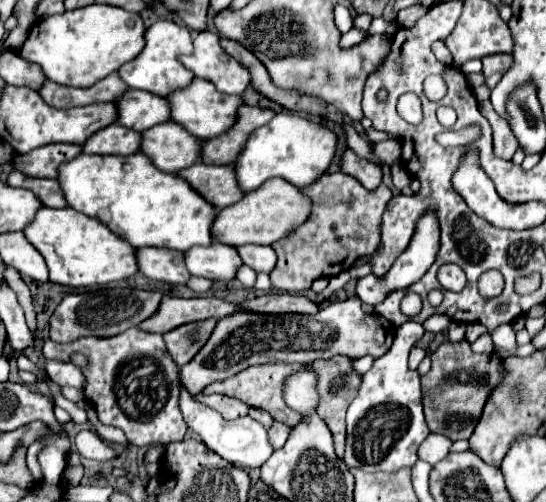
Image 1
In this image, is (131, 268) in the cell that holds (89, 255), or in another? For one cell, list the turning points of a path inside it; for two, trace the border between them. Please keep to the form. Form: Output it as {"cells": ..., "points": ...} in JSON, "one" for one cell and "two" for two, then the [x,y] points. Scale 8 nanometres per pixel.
{"cells":"one","points":[[110,260]]}

